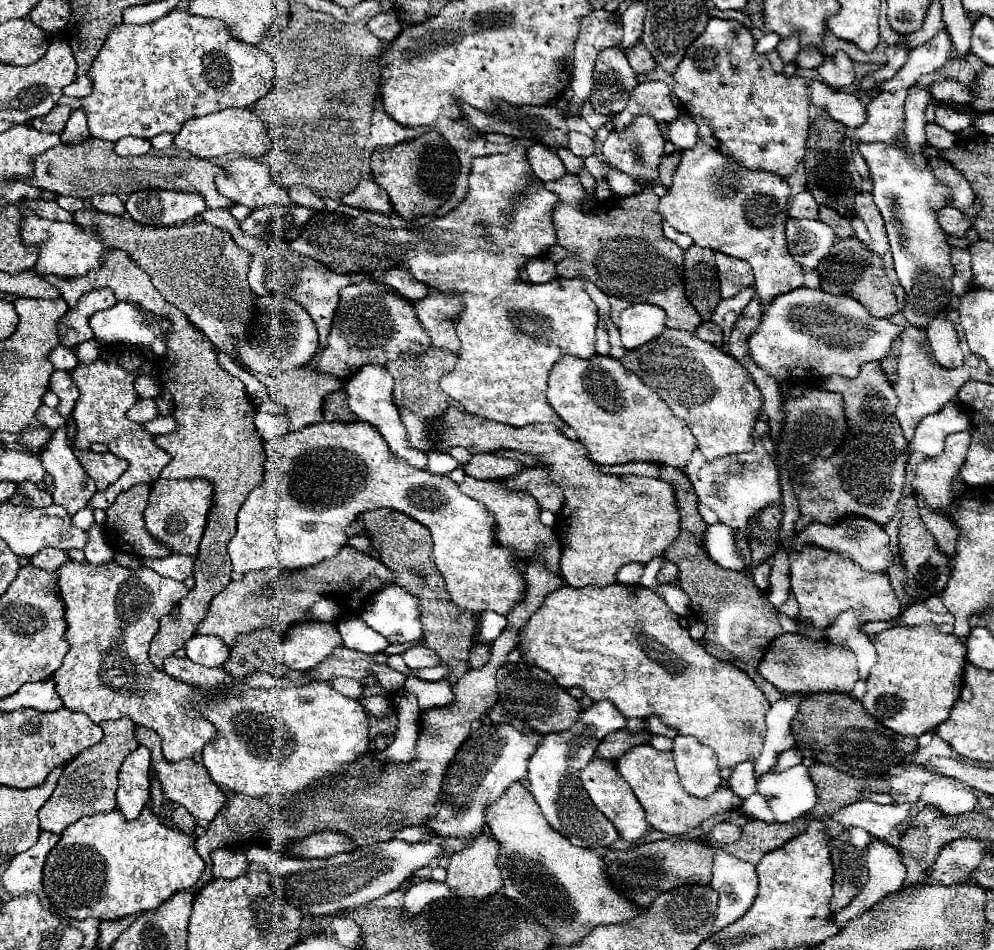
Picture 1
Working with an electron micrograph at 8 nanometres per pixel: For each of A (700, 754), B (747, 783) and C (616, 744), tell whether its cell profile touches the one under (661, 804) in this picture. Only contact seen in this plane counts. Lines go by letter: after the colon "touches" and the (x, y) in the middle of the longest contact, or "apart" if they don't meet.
A: touches (681, 782)
B: touches (735, 794)
C: touches (633, 747)

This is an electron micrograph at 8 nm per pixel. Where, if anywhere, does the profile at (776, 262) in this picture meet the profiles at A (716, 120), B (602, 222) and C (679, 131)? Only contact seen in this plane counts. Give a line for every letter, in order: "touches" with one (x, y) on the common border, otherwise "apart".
A: touches (752, 169)
B: touches (659, 211)
C: touches (692, 147)

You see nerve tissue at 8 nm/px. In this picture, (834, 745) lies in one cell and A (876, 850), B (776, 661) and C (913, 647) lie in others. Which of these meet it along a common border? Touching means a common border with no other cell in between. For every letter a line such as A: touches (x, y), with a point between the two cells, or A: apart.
A: apart
B: touches (826, 691)
C: touches (883, 724)

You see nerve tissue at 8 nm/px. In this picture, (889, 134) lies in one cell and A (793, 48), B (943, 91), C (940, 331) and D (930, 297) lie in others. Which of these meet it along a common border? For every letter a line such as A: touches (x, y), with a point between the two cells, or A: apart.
A: apart
B: apart
C: apart
D: touches (883, 142)

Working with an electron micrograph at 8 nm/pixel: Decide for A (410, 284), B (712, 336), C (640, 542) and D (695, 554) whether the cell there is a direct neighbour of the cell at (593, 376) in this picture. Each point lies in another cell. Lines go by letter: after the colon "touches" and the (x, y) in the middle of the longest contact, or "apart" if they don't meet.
A: apart
B: apart
C: touches (586, 452)
D: touches (672, 466)

